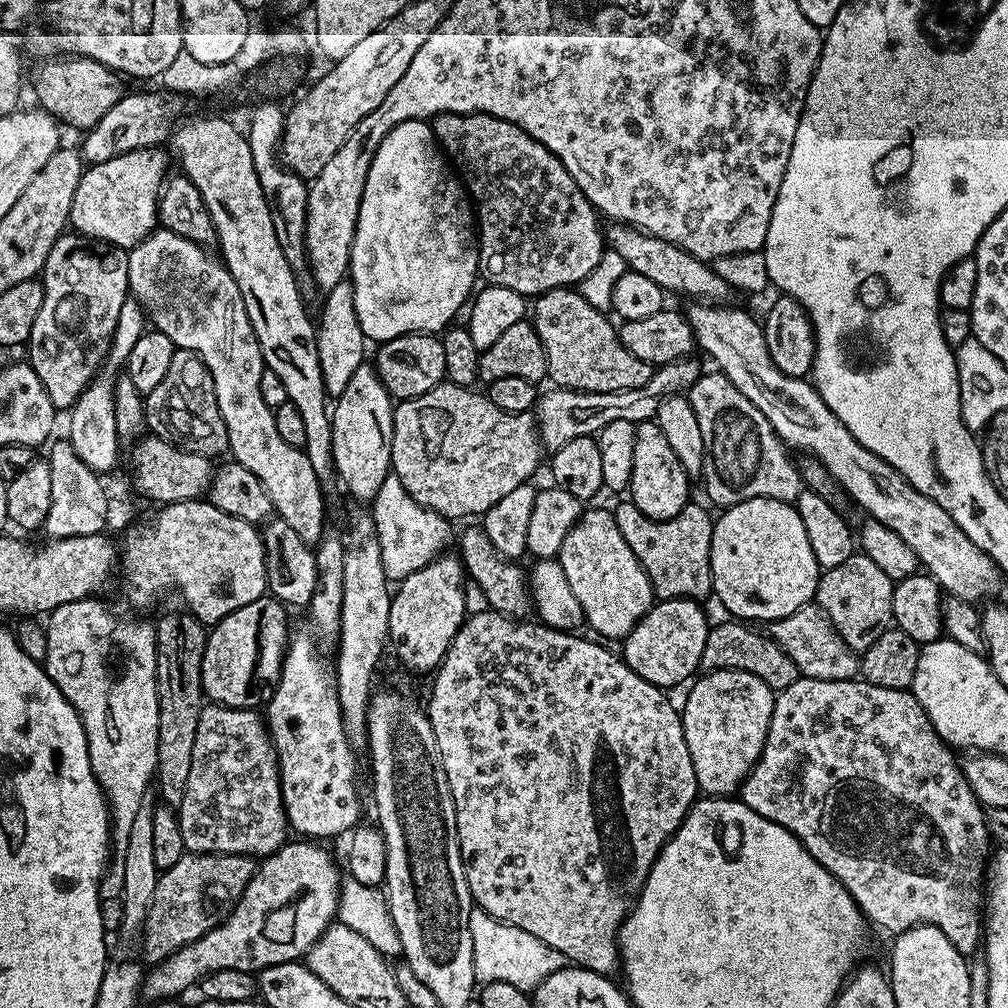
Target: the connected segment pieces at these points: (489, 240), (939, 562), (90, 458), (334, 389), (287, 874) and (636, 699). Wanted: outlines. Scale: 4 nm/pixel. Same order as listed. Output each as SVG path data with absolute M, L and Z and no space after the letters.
M441 112L439 116L431 117L430 120L432 126L432 133L436 135L436 143L440 145L445 157L454 165L455 171L459 173L462 177L462 183L474 205L474 216L478 221L478 243L480 246L480 270L479 275L481 277L484 276L489 285L495 286L497 288L509 288L510 290L514 290L519 294L519 296L523 296L525 298L535 298L541 296L544 292L549 292L550 290L554 290L555 288L567 288L569 286L579 285L581 280L586 278L586 274L590 274L590 270L594 270L594 266L598 266L598 262L602 258L602 254L606 250L606 236L602 231L602 226L600 230L600 223L602 223L601 217L598 215L595 208L592 207L591 202L589 202L584 195L582 194L582 190L579 186L574 182L574 178L571 174L566 170L566 166L562 166L562 162L556 157L556 155L549 150L546 146L542 146L537 140L534 139L530 134L526 134L521 130L518 126L514 126L510 122L506 122L502 118L498 118L497 116L491 116L490 114L486 114L485 112Z
M692 302L689 305L689 308L686 308L686 315L692 331L696 334L699 351L704 351L716 363L713 365L723 372L726 378L730 378L730 382L734 382L734 386L738 386L738 390L742 390L742 394L746 394L746 398L750 398L750 402L754 402L754 406L762 410L762 414L766 414L770 426L785 445L794 450L801 448L801 453L821 460L828 473L840 483L841 488L851 499L853 496L868 511L865 513L871 519L882 522L882 526L894 530L894 534L898 534L898 538L902 538L902 542L906 542L906 546L914 550L923 571L934 577L948 596L957 596L973 602L980 602L983 596L999 597L996 595L1003 590L1005 577L991 556L987 556L978 546L974 546L974 542L970 542L966 534L962 534L962 526L958 526L958 522L954 522L954 518L950 518L950 514L946 514L946 510L942 510L938 502L918 491L902 473L894 470L894 466L878 458L878 454L866 450L866 446L862 446L862 442L858 442L858 438L854 438L854 434L846 430L846 426L830 410L830 406L822 402L815 384L799 376L782 374L782 370L778 370L778 366L772 361L770 350L766 350L764 329L759 319L755 320L750 313L743 312L740 308L732 308L733 306L707 302Z
M128 299L122 306L122 312L118 314L118 324L112 335L112 345L108 347L106 363L92 377L88 387L81 392L70 409L72 421L68 424L67 439L71 440L78 458L82 458L82 462L86 462L86 466L93 468L97 474L105 474L104 472L110 471L116 464L118 437L114 426L114 390L112 388L116 385L118 373L128 361L132 343L140 336L141 316L142 312L136 301Z
M346 278L338 282L338 286L330 288L325 293L322 312L316 322L319 365L322 367L324 390L329 397L340 396L351 375L358 370L358 366L365 363L367 339L358 325L357 312L354 310L354 296L351 279Z
M285 842L277 852L272 853L271 856L263 857L259 861L258 867L254 875L250 878L250 882L246 886L246 890L242 894L242 898L234 906L234 910L221 922L214 930L210 930L202 938L198 938L194 942L190 942L186 946L182 946L176 952L165 955L164 960L156 969L149 971L144 977L144 986L142 989L143 999L146 1001L153 1000L159 1002L169 998L179 997L179 992L184 992L188 987L195 985L201 978L208 976L211 972L218 970L242 970L243 972L250 972L253 974L259 973L261 968L269 968L275 964L291 964L299 961L301 958L307 957L308 951L314 946L314 942L318 942L318 938L327 930L329 924L337 919L337 908L339 906L340 885L342 881L342 872L336 869L336 864L332 861L332 856L324 848L319 848L319 843L316 842L300 842L304 844L292 844L292 842Z
M493 610L469 615L431 677L432 697L426 703L426 711L440 751L440 765L444 768L446 782L454 798L456 837L460 843L466 882L475 907L486 914L534 934L546 945L561 951L573 965L592 972L612 974L621 963L618 947L620 925L632 911L664 844L688 817L689 810L698 799L694 762L690 762L681 713L677 705L675 708L668 701L669 693L665 689L634 674L634 670L630 670L617 653L615 656L610 649L603 648L608 646L595 639L583 640L576 636L580 634L562 632L539 622L528 622L527 619L513 619Z

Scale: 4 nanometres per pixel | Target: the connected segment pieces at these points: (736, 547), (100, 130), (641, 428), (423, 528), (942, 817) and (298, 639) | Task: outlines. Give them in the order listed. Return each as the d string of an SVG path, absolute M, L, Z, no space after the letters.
M750 498L741 504L733 504L731 508L725 508L715 517L712 525L712 541L710 542L710 570L712 571L712 591L715 599L720 599L720 604L729 612L729 617L740 622L756 622L752 620L768 620L775 622L794 614L804 604L813 603L816 588L820 585L822 569L814 558L814 550L810 546L810 538L806 534L806 526L802 526L802 518L795 507L787 500L775 500L774 498Z
M163 90L156 92L129 91L98 122L83 133L84 148L82 155L89 165L110 162L118 154L126 154L130 150L142 150L163 145L171 137L178 121L181 119L184 104L183 99L170 98Z
M655 419L636 424L636 437L634 438L634 470L630 485L631 503L642 510L652 520L669 520L674 518L690 503L688 496L690 478L678 462L678 454L666 442L666 434L656 425Z
M390 472L379 487L370 506L370 515L382 547L383 572L389 581L404 580L414 571L434 560L450 536L449 521L434 511L415 503L395 473Z
M805 676L775 693L774 710L760 761L740 785L738 796L746 806L750 806L750 810L762 814L762 818L770 818L770 822L778 822L778 826L797 836L810 855L822 867L830 870L830 874L834 874L842 886L846 886L860 911L873 925L876 923L891 934L899 934L919 924L932 924L942 930L942 934L946 934L956 949L968 958L982 944L982 909L986 904L986 865L990 859L990 837L986 809L974 790L970 790L970 782L964 777L961 761L956 761L955 754L936 733L926 710L922 710L918 698L911 690L874 686L863 678L815 680Z
M293 631L288 641L287 648L284 649L284 665L280 671L280 680L270 692L270 699L266 707L266 723L268 732L272 735L272 745L276 748L276 761L280 767L280 793L284 799L284 813L288 816L288 822L293 833L301 832L304 838L320 838L316 836L340 836L351 833L353 829L361 823L360 820L360 788L356 785L356 756L357 753L352 747L352 743L346 738L346 730L342 726L342 710L340 709L340 698L336 693L336 677L331 663L323 660L318 641L311 631Z

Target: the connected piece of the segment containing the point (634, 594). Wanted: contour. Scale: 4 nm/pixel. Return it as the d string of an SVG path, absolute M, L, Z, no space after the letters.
M592 508L581 511L580 521L566 534L566 542L562 542L558 557L562 570L566 574L566 582L570 582L570 590L574 598L578 598L578 606L582 606L587 627L597 632L597 637L605 641L623 641L624 637L634 630L634 626L646 615L654 603L652 583L646 570L638 562L634 550L626 546L626 538L622 538L622 530L618 530L618 522L611 511L604 508Z

